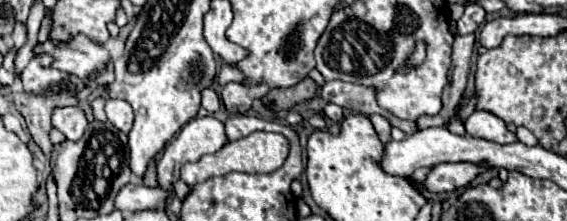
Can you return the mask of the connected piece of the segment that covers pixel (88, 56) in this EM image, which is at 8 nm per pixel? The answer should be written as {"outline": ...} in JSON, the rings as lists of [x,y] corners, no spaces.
{"outline":[[[77,33],[69,45],[65,41],[55,41],[47,39],[45,43],[37,43],[33,49],[35,55],[51,55],[53,69],[77,75],[77,77],[87,77],[91,71],[107,67],[109,63],[109,53],[103,45],[97,45],[89,41],[89,37]]]}

